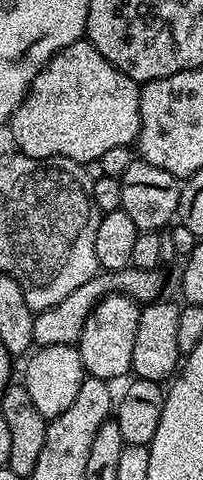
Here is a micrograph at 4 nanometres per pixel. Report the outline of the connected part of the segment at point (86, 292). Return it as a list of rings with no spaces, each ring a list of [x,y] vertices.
[[[127,268],[94,274],[92,280],[88,280],[88,284],[80,284],[80,288],[76,288],[76,292],[64,296],[64,300],[60,300],[60,304],[52,304],[52,308],[35,313],[32,324],[34,346],[75,345],[78,337],[82,335],[82,329],[88,316],[94,311],[94,306],[108,294],[126,294],[139,304],[159,301],[163,297],[162,273],[161,269],[136,270]]]

